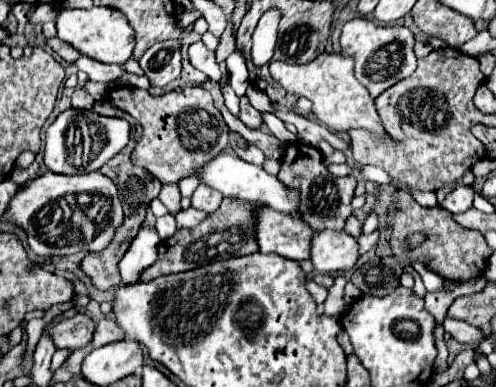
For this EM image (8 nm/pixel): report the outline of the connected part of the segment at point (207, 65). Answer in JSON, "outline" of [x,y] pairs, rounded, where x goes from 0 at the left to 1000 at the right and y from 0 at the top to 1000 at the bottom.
{"outline":[[[393,109],[393,114],[389,114],[389,155],[385,155],[385,119],[381,119],[381,160],[385,160],[397,181],[413,186],[413,191],[421,196],[421,207],[429,207],[429,212],[442,207],[446,186],[442,186],[442,171],[438,171],[438,160],[433,160],[433,134],[417,129],[417,119],[413,119],[409,109]]]}

